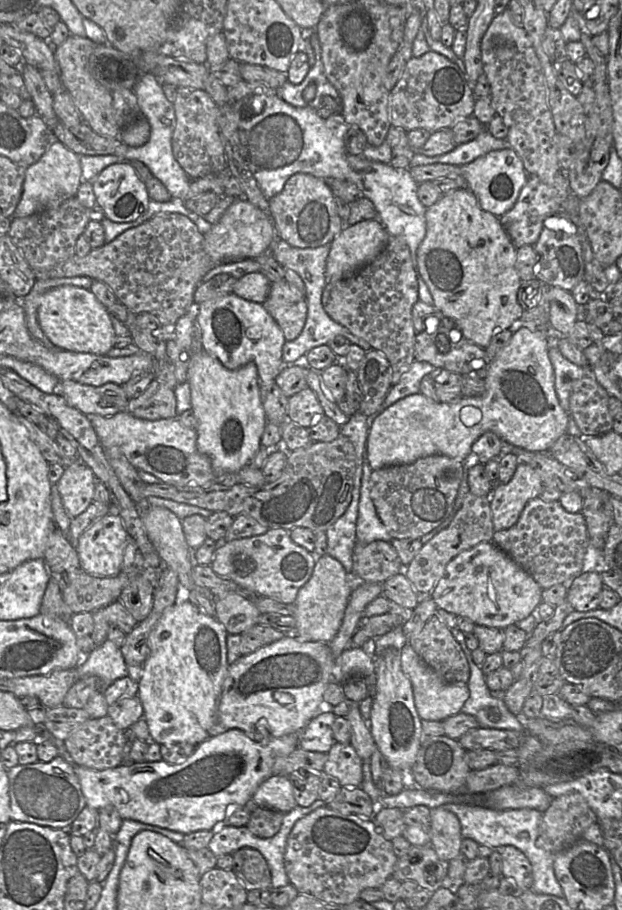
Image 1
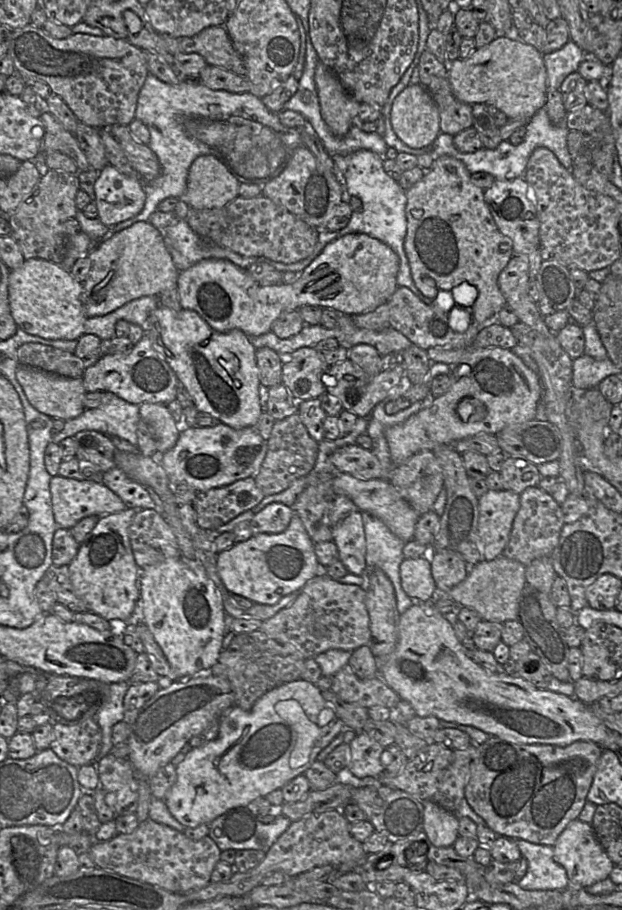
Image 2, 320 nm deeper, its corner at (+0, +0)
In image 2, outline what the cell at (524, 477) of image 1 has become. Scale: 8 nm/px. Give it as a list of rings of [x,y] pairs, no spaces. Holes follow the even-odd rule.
[[[488,489],[479,498],[478,536],[484,560],[502,555],[519,508],[520,495],[512,491]]]

